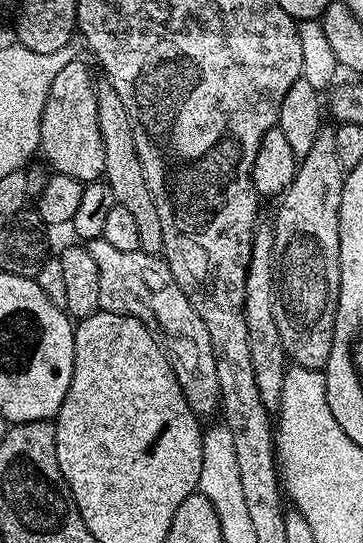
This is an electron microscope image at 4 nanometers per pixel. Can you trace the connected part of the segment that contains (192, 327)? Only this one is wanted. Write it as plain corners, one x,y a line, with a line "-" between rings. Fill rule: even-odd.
103,239
88,241
87,247
91,258
95,258
95,266
99,268
101,308
106,312
135,316
156,329
162,337
165,335
181,351
181,364
186,372
185,376
184,372
178,375
177,381
191,410
201,418
206,418
213,411
216,413
221,402
221,391
211,334
207,334
203,318
195,314
195,306
187,302
187,294
183,294
179,282
175,282
168,263
161,256
148,256
143,251
118,250

